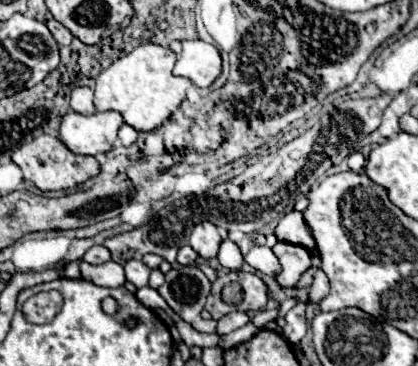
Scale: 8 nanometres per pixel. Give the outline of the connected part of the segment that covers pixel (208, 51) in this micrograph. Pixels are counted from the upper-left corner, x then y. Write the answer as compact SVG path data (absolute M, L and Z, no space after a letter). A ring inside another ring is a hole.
M187 40L183 42L183 52L173 68L173 74L189 78L199 88L207 88L221 74L221 54L213 44Z

